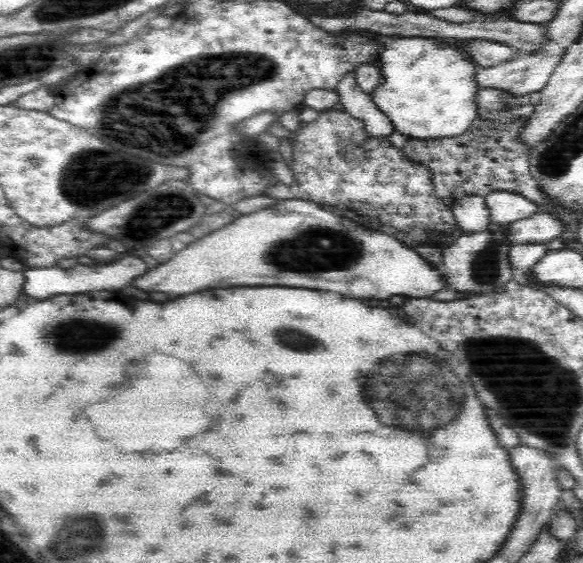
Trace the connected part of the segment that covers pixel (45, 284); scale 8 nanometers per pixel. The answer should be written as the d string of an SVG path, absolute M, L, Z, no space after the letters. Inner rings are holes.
M125 256L123 260L107 266L59 266L56 264L45 268L29 268L23 265L22 274L25 275L23 296L32 300L49 299L54 295L89 293L90 291L109 290L109 288L123 288L133 278L143 276L147 272L147 264L137 256Z

